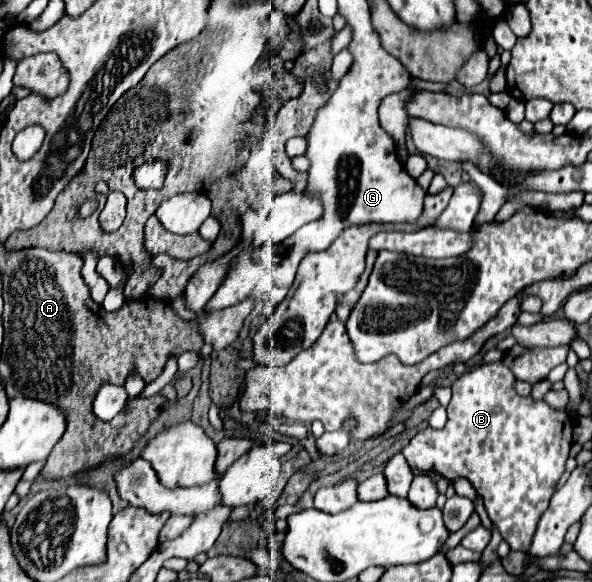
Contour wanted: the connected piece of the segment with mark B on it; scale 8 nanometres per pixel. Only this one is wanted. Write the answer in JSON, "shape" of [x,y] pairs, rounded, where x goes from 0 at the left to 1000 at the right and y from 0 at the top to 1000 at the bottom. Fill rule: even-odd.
{"shape":[[[846,620],[829,627],[809,627],[799,637],[782,641],[762,662],[765,686],[755,699],[755,730],[748,737],[721,734],[718,741],[708,741],[681,771],[681,782],[698,806],[735,806],[758,826],[769,826],[772,820],[789,820],[802,844],[816,854],[829,895],[843,905],[850,926],[863,936],[863,943],[894,947],[910,888],[927,871],[934,833],[954,809],[954,792],[968,761],[968,720],[954,706],[927,699],[921,689],[873,679],[867,668],[867,655],[870,648],[863,634],[853,631]]]}

